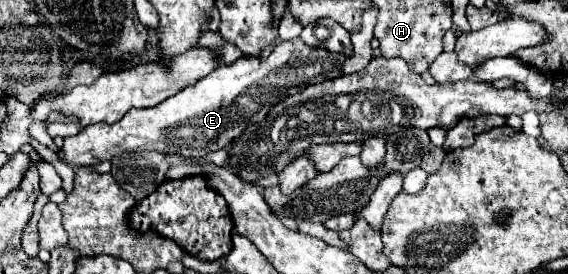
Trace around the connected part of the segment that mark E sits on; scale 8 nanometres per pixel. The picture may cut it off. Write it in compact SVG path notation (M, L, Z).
M300 37L284 41L276 45L266 59L240 57L232 65L218 65L216 71L158 103L158 107L128 111L112 125L96 123L82 129L78 135L64 141L60 159L78 167L110 161L116 155L132 151L204 157L206 153L230 147L248 123L260 123L268 115L270 107L280 103L284 97L294 95L308 85L338 77L344 59L346 57L326 49L308 47Z

